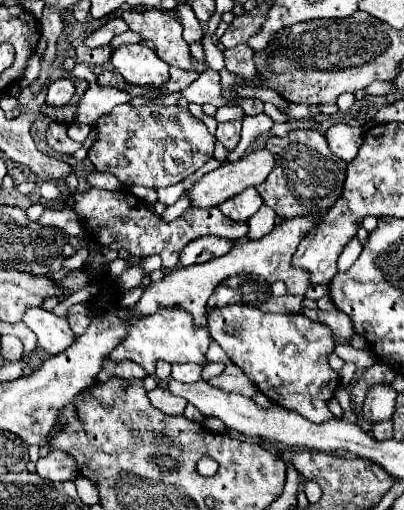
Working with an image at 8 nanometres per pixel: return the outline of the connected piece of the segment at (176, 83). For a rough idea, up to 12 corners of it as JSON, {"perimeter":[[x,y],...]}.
{"perimeter":[[170,67],[170,81],[154,93],[176,93],[196,79],[194,71]]}

